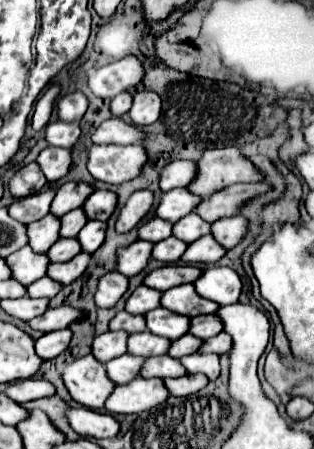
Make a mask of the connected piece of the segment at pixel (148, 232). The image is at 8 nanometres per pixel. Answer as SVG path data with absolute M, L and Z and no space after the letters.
M151 218L139 226L139 240L159 242L171 236L171 224L161 218Z

